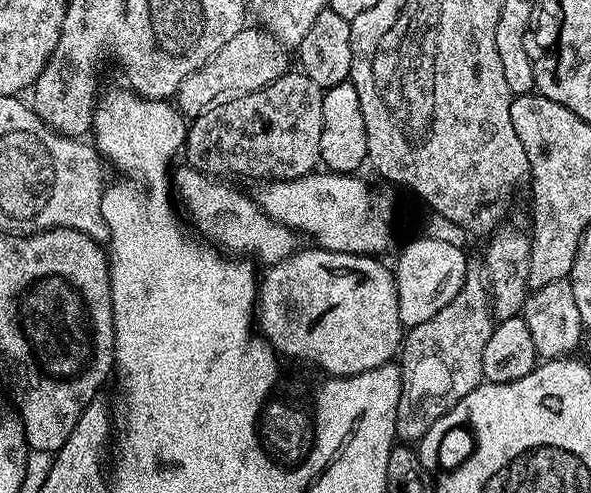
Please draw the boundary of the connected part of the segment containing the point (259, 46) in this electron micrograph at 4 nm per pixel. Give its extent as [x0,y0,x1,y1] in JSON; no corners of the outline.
[173,26,289,118]

